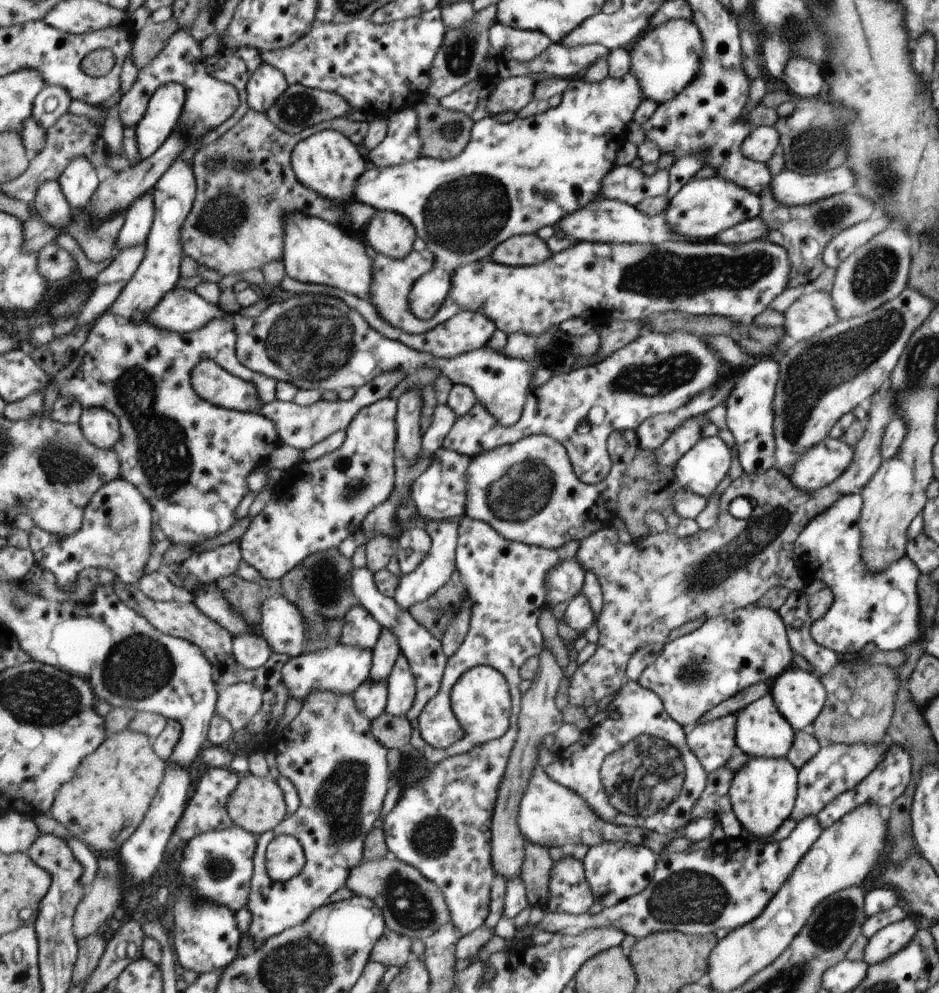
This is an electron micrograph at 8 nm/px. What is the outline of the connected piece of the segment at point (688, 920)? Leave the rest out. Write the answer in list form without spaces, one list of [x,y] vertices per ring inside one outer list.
[[[806,816],[797,822],[789,835],[779,842],[759,842],[747,840],[746,837],[725,837],[717,842],[711,843],[705,849],[695,851],[681,851],[660,853],[657,856],[657,866],[654,868],[654,878],[649,886],[645,887],[637,895],[630,899],[622,900],[621,903],[610,907],[603,907],[597,914],[563,914],[545,912],[535,931],[545,930],[551,934],[579,934],[589,928],[617,928],[623,934],[630,934],[635,940],[641,940],[647,935],[661,931],[679,931],[683,934],[714,934],[717,928],[733,930],[762,914],[774,898],[775,892],[779,890],[781,883],[791,874],[795,865],[802,859],[803,854],[818,839],[822,828],[814,816]]]

